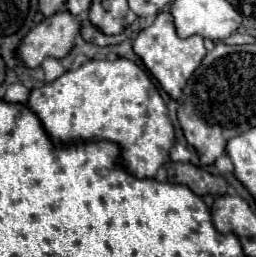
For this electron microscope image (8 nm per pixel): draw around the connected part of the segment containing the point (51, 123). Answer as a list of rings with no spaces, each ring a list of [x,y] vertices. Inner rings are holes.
[[[92,59],[78,69],[66,71],[54,83],[32,89],[28,107],[38,115],[46,133],[56,147],[68,145],[72,141],[114,141],[122,149],[120,163],[134,177],[154,177],[156,171],[170,159],[170,149],[176,143],[174,127],[168,117],[166,103],[162,101],[158,89],[150,81],[148,73],[128,59]]]

